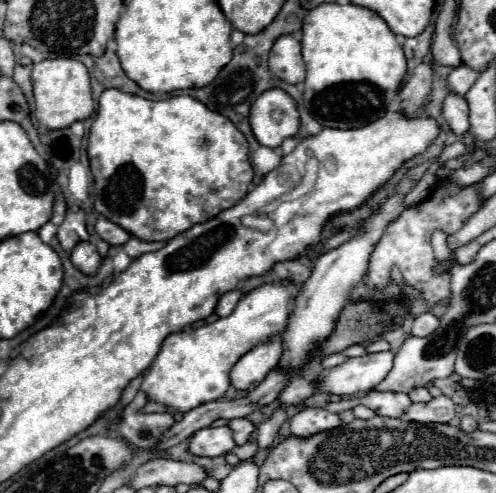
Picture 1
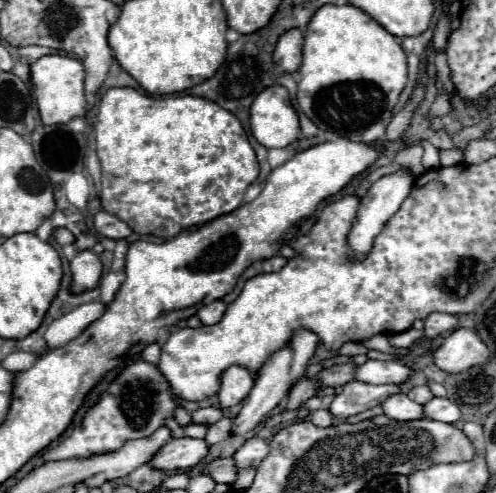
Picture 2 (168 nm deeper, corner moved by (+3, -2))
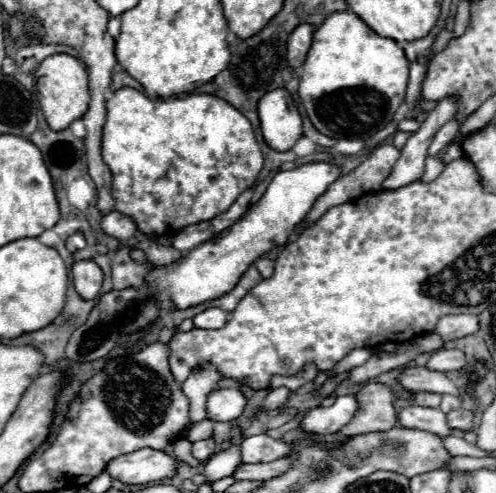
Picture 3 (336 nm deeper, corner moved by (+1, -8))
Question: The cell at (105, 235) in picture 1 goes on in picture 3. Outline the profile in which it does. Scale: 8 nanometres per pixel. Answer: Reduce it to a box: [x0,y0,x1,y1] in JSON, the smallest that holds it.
[101,212,137,242]

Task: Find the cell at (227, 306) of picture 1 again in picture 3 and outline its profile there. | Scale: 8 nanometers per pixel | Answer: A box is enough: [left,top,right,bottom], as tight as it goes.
[193,308,227,328]

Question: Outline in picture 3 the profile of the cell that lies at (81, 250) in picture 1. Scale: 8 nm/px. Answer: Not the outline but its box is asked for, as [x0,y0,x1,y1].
[73,260,103,300]

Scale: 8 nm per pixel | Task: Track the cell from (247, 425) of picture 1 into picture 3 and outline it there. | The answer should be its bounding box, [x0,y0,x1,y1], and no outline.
[191,438,215,462]

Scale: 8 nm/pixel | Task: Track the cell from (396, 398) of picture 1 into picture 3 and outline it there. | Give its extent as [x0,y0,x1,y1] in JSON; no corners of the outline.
[399,406,451,436]

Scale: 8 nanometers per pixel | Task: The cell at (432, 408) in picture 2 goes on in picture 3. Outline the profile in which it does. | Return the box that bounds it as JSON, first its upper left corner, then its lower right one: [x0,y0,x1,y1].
[447,410,473,432]

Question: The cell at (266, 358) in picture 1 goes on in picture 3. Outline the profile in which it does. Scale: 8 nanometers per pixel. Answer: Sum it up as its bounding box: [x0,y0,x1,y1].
[207,388,247,422]

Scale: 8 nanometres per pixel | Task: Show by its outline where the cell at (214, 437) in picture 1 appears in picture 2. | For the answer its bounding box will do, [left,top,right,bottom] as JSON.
[151,438,209,470]

